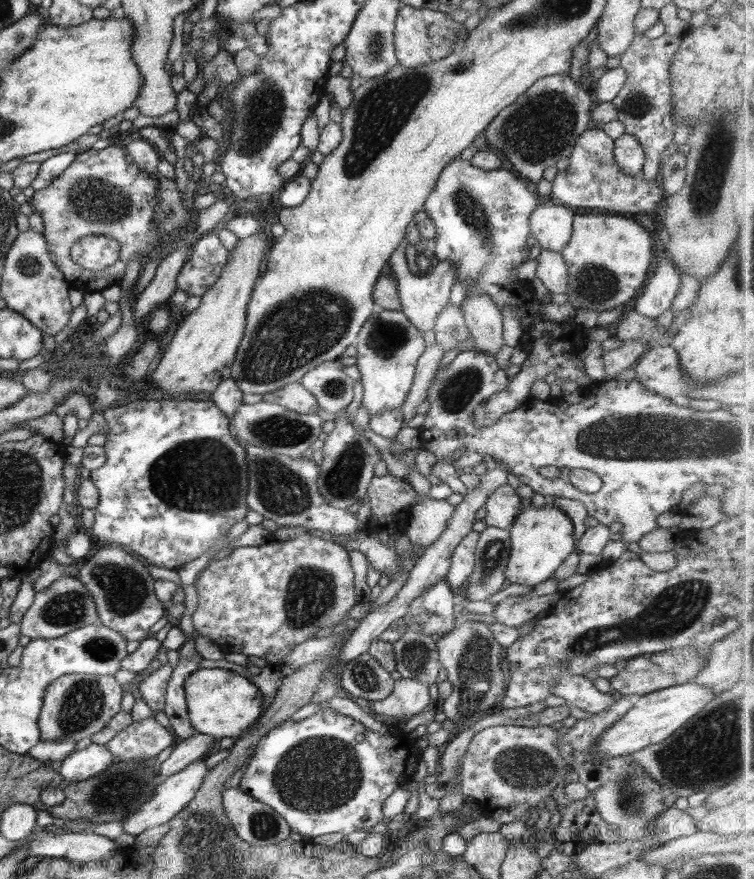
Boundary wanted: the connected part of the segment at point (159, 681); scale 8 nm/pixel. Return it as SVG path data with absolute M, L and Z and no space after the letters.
M162 659L153 667L153 672L144 677L138 687L141 698L155 713L164 710L164 696L172 671L172 666Z

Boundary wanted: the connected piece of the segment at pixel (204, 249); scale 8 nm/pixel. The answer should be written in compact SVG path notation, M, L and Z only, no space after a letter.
M216 231L204 234L191 245L190 256L178 274L178 289L201 298L220 277L228 255Z

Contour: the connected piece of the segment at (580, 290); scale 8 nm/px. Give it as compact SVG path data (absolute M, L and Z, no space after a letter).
M574 210L571 239L561 252L568 266L568 291L565 296L570 306L601 313L621 305L631 305L646 283L647 275L654 264L652 238L651 231L634 221L631 216L584 214Z

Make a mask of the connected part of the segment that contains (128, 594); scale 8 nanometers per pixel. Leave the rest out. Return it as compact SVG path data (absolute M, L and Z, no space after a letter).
M95 545L87 559L81 561L78 580L88 588L94 598L99 622L116 630L128 641L142 641L148 638L150 628L167 615L168 604L162 603L154 592L154 578L141 558L126 552L120 545Z

